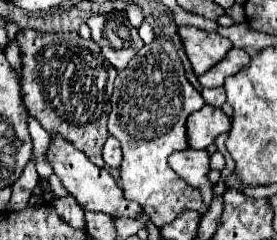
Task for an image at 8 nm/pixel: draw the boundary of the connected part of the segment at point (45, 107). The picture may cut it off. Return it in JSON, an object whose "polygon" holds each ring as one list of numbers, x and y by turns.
{"polygon":[[19,30,17,44,23,64,23,102,27,112,49,132,61,134,63,140,75,144,95,166,103,168,101,148,109,136,107,116,111,112,115,68,103,60,93,40,83,40,77,32,43,34,35,30]]}

